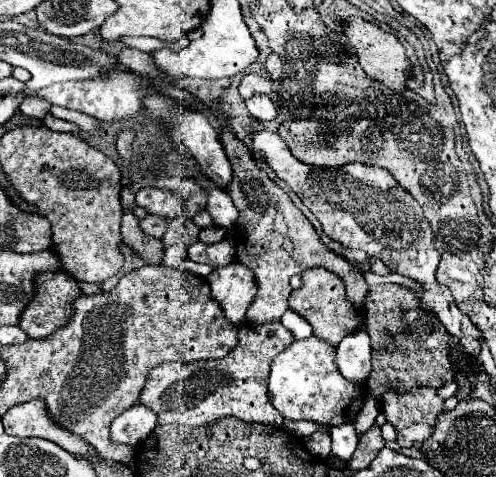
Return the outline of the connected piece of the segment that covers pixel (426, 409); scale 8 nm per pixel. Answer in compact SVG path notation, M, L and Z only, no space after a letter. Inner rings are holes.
M415 386L407 392L397 392L395 388L389 388L381 400L381 412L385 414L387 422L395 428L397 432L397 444L401 448L419 448L427 438L431 438L435 420L441 412L445 412L445 400L437 394L435 388L427 388L427 386Z

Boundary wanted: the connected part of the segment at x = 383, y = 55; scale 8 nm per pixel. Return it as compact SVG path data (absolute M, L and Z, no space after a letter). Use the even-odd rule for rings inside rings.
M359 16L349 18L343 26L345 26L345 34L349 38L349 46L353 46L357 50L357 58L359 58L359 64L363 66L365 74L371 76L373 80L385 84L393 92L403 92L413 66L405 54L405 46L399 42L399 38L395 34L385 32L379 26L359 18Z

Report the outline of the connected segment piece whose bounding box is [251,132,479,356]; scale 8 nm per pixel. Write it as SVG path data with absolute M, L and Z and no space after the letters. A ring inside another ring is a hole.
M255 132L251 134L251 150L263 152L263 160L277 172L277 176L301 198L301 202L315 214L323 232L335 242L367 252L367 256L383 260L393 272L411 276L425 286L421 294L421 308L435 312L447 332L461 340L461 346L467 354L479 356L477 348L477 326L457 308L456 301L447 287L435 282L435 270L439 266L439 252L435 248L435 236L427 218L417 204L417 200L395 184L391 172L379 166L367 166L351 162L343 168L319 168L297 160L289 146L273 132Z

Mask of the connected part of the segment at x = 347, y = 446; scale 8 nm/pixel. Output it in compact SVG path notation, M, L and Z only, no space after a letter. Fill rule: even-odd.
M343 424L343 426L333 426L331 428L331 458L339 458L339 460L351 460L355 446L357 446L357 432L351 424Z

